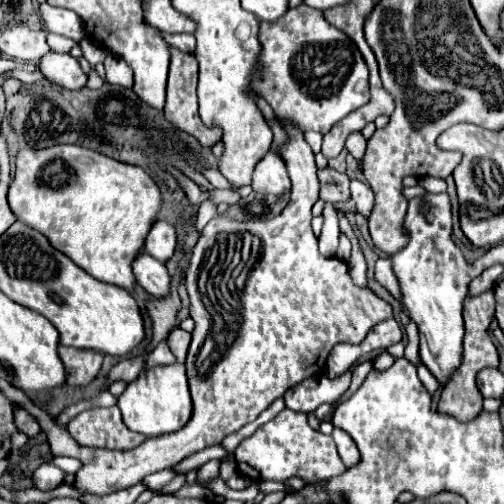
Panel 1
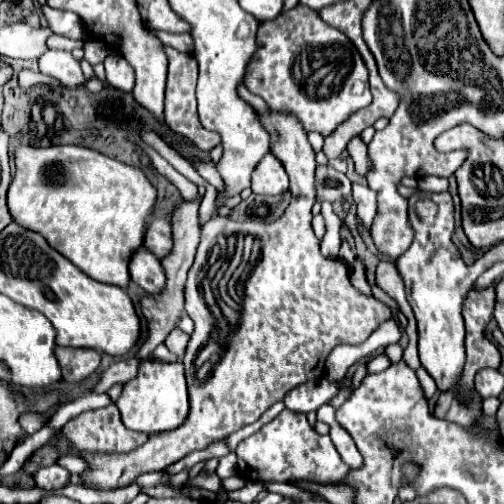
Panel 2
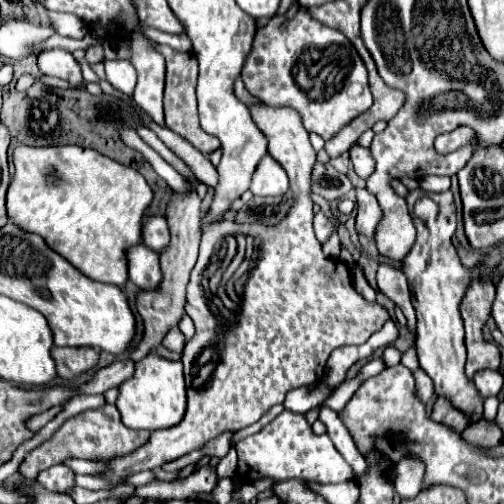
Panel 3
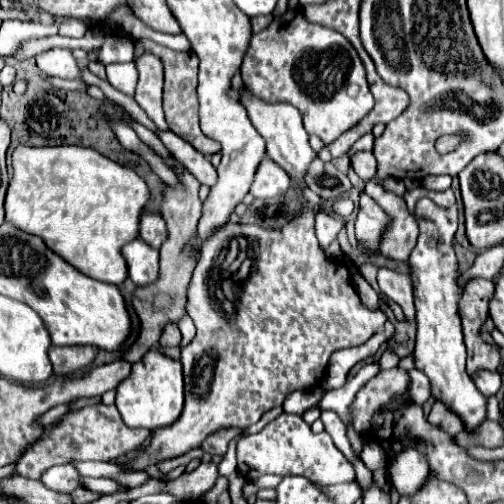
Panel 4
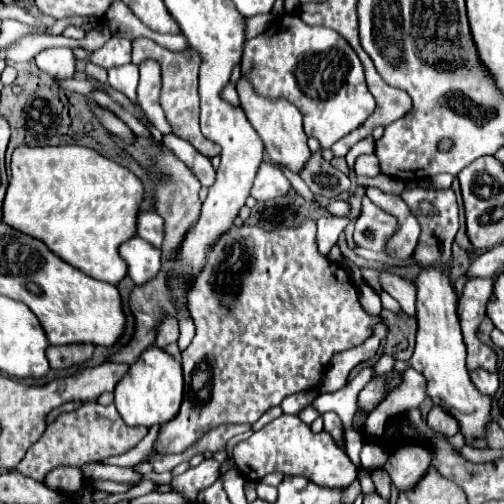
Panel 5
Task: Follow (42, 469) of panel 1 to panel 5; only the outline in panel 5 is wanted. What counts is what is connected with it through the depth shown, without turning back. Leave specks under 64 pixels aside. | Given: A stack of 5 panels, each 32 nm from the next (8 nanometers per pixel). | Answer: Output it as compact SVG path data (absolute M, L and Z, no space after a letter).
M56 468L46 476L46 486L48 488L56 488L62 490L66 494L74 494L78 490L82 490L82 470L80 468Z

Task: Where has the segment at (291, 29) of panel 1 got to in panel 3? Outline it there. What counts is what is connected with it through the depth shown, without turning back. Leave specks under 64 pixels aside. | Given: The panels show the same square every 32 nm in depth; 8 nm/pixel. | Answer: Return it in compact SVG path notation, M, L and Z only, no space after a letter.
M294 6L282 14L274 16L264 28L260 28L254 36L252 50L242 68L242 80L246 90L260 98L268 106L292 106L302 116L304 128L308 132L316 132L324 140L334 138L344 126L348 126L354 118L364 114L372 106L372 94L368 88L368 72L364 68L362 58L356 48L348 42L348 38L334 28L320 24L308 16L308 10Z

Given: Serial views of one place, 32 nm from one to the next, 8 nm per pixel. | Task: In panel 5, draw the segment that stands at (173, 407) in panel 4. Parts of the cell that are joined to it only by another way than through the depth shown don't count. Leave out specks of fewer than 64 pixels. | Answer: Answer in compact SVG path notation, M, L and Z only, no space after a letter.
M150 346L146 352L140 354L140 358L128 368L128 372L116 384L114 404L118 408L118 414L126 420L126 424L150 428L152 424L164 424L172 420L172 416L176 416L182 394L184 382L180 362L162 348Z

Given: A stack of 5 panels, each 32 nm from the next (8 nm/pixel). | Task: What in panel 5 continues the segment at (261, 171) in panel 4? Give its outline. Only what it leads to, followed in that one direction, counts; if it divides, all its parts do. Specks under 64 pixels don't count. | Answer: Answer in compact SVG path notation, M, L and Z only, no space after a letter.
M262 162L258 174L256 174L256 180L254 180L254 186L252 186L252 196L256 200L262 200L262 202L268 202L268 200L274 200L278 196L284 196L288 194L290 190L290 182L288 178L274 166Z

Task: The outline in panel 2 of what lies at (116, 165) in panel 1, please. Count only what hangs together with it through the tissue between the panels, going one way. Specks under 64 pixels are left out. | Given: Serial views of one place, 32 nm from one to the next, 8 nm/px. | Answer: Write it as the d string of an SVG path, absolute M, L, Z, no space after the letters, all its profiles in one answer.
M18 146L14 156L16 174L8 188L8 210L12 220L26 230L42 234L54 250L90 278L126 288L130 282L130 256L144 242L144 228L148 226L148 218L152 218L156 202L156 188L148 182L144 172L82 146Z

